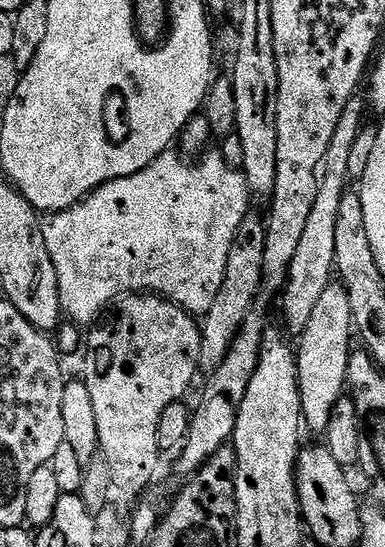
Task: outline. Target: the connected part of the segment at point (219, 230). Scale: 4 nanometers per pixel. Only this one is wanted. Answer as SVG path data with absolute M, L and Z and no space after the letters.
M175 150L163 151L150 165L146 165L146 169L142 169L130 177L110 181L86 196L80 203L75 203L69 211L58 211L51 216L52 227L51 223L45 226L44 240L46 249L50 249L50 261L54 261L54 269L58 273L60 309L71 322L77 325L92 322L95 324L105 314L106 309L111 308L117 300L133 293L155 293L161 297L167 297L173 303L184 308L188 314L196 317L203 317L209 311L210 305L214 305L214 297L218 297L218 289L222 289L222 281L226 277L226 262L229 261L230 249L234 245L242 221L250 214L250 207L248 207L250 192L243 170L236 168L235 171L218 152L211 151L203 154L198 163L191 163L190 160L183 159L183 157L188 158L183 154L175 155Z

